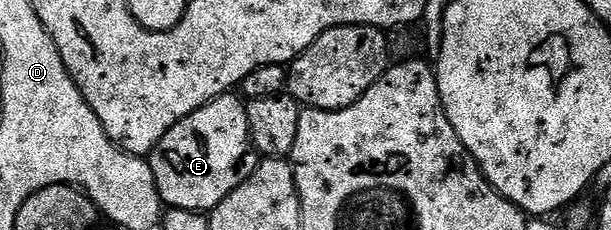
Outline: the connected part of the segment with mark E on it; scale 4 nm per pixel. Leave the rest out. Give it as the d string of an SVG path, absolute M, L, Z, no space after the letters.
M229 92L192 111L160 139L148 160L163 206L197 213L214 209L252 175L260 160L250 139L246 101Z

